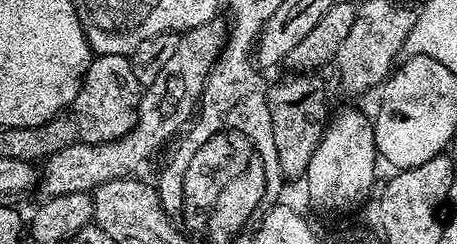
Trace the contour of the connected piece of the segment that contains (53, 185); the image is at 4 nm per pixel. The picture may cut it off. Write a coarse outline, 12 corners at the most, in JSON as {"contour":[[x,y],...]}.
{"contour":[[226,19],[186,29],[142,89],[133,130],[69,142],[37,192],[90,193],[135,171],[192,119]]}

